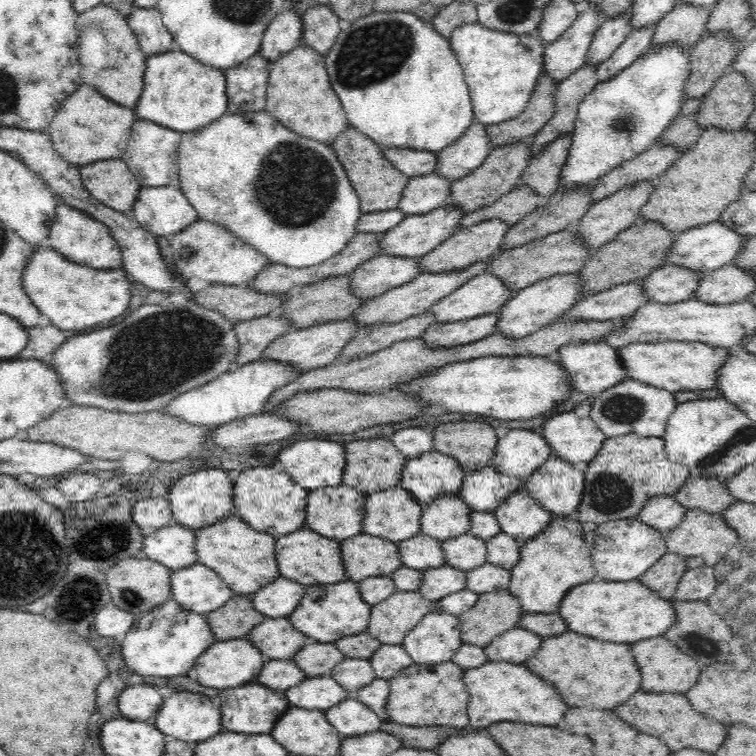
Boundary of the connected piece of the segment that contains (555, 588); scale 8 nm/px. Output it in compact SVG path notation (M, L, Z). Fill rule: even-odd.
M552 518L538 535L521 546L520 558L509 571L511 581L508 590L518 598L523 611L556 613L563 596L572 586L595 579L596 569L582 523L579 520Z

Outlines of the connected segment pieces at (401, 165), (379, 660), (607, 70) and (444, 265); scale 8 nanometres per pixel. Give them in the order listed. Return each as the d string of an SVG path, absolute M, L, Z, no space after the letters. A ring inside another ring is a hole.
M382 146L381 150L390 164L410 178L434 172L436 168L437 155L432 152Z
M384 643L370 656L369 661L376 678L386 680L394 678L401 670L414 663L402 645Z
M649 24L645 27L632 29L624 42L614 49L614 52L597 66L596 75L598 80L608 80L608 77L618 74L630 66L645 50L652 45L654 38L655 25Z
M493 218L456 230L450 238L442 241L442 244L439 244L432 252L419 259L420 272L439 273L457 271L487 259L501 246L509 227L502 219Z

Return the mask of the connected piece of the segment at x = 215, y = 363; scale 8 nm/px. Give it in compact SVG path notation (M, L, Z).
M192 300L185 305L145 304L133 310L118 326L74 336L54 352L52 366L64 383L64 397L69 405L129 414L160 411L175 396L201 387L233 369L240 351L235 324L218 311L201 307Z

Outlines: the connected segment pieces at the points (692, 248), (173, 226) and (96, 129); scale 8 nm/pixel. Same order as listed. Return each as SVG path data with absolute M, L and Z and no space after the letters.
M718 220L700 227L689 228L675 236L670 252L666 254L665 263L674 263L696 271L698 274L707 274L730 264L738 256L738 252L746 246L750 237L742 235L733 228L726 226Z
M176 184L141 187L131 217L158 238L169 238L199 219L197 210Z
M84 84L66 102L62 102L58 114L48 124L45 132L50 135L56 152L66 162L84 166L96 161L118 158L130 140L132 124L134 112L130 108L106 100L94 88Z

